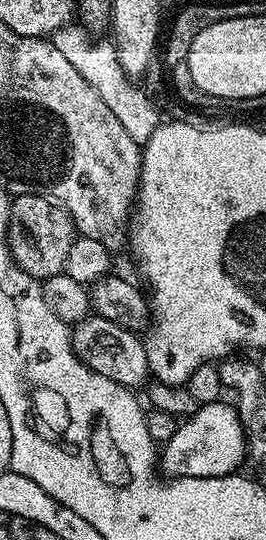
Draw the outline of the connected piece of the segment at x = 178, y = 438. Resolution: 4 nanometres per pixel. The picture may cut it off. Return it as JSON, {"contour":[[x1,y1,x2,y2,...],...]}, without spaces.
{"contour":[[225,401,215,403,203,403,198,406,193,415,184,421,178,422,175,429,175,437,167,441,159,451,159,467,168,478,182,479,183,477,223,477,232,475,237,467,247,459,247,444,245,442,245,430,241,424,241,418,237,415,236,406,225,404]]}

